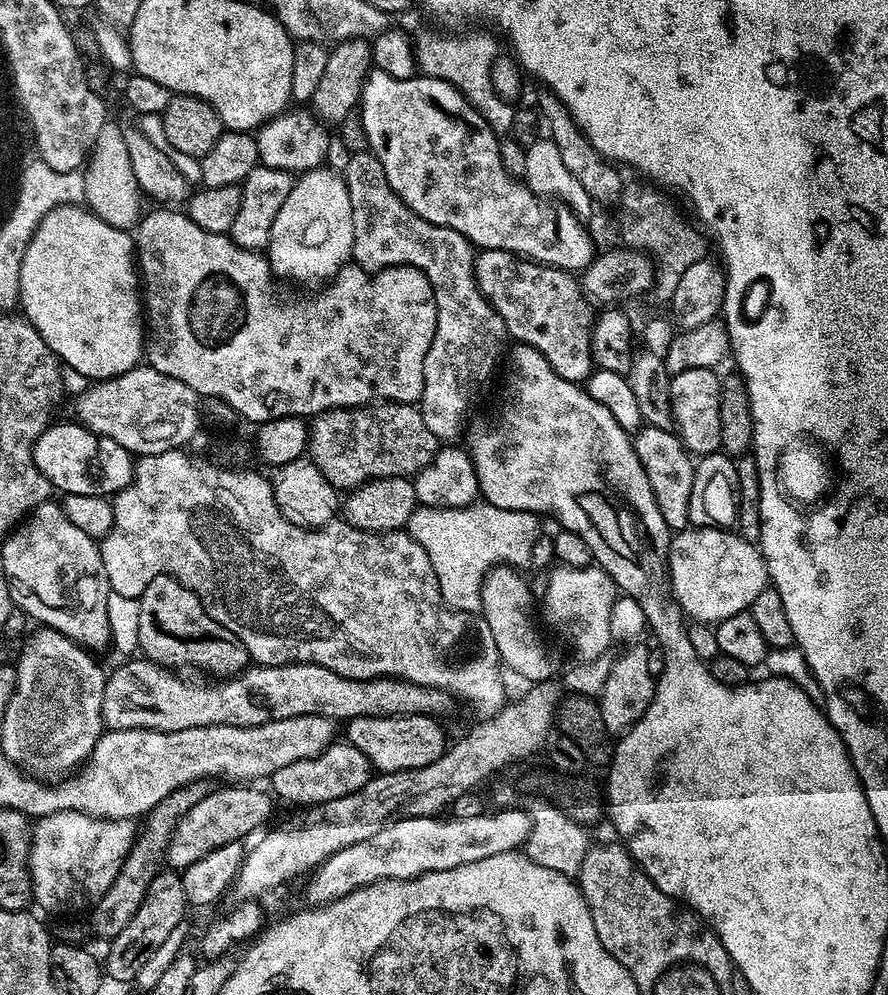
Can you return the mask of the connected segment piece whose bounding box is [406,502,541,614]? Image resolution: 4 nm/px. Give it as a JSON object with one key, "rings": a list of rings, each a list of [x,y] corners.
{"rings":[[[487,502],[470,504],[466,508],[425,508],[417,506],[408,519],[407,533],[422,550],[426,550],[426,558],[430,558],[430,566],[434,566],[434,574],[438,578],[440,599],[454,612],[476,614],[481,611],[480,591],[484,580],[493,568],[507,566],[517,570],[527,569],[531,562],[531,548],[534,546],[541,521],[531,512],[518,510],[502,510]]]}

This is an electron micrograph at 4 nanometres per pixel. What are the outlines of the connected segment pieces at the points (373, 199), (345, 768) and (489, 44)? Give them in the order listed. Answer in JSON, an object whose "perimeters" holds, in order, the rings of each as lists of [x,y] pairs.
{"perimeters":[[[[354,152],[349,158],[349,165],[346,166],[342,173],[345,186],[348,188],[350,194],[350,210],[354,218],[354,246],[352,247],[351,259],[354,261],[355,267],[362,268],[366,272],[377,273],[382,272],[386,268],[417,268],[424,277],[428,279],[428,284],[432,288],[432,293],[436,299],[436,333],[434,334],[434,342],[430,342],[430,350],[426,354],[426,366],[424,367],[424,389],[418,401],[418,407],[422,418],[426,422],[426,427],[430,429],[430,434],[434,434],[437,440],[441,442],[456,442],[460,436],[460,431],[464,428],[464,415],[468,412],[468,407],[479,398],[484,392],[484,387],[492,380],[492,375],[496,372],[496,363],[500,360],[500,351],[504,348],[504,340],[509,339],[506,326],[502,322],[502,318],[495,312],[492,305],[489,304],[488,299],[478,290],[476,285],[476,275],[474,274],[474,266],[476,261],[474,259],[474,245],[468,241],[462,234],[458,234],[449,228],[443,228],[437,224],[426,222],[422,217],[414,215],[409,208],[402,202],[396,194],[394,194],[392,187],[386,182],[386,174],[382,170],[382,166],[376,161],[375,156],[371,152]]],[[[333,742],[328,745],[325,752],[320,752],[314,758],[306,758],[298,762],[290,762],[290,766],[282,766],[282,770],[278,770],[270,778],[272,784],[271,791],[277,797],[281,796],[288,804],[304,804],[300,806],[315,806],[317,804],[325,804],[331,800],[338,798],[346,798],[346,794],[354,794],[354,790],[362,790],[362,786],[366,786],[366,782],[371,780],[374,775],[372,763],[352,744],[347,742]]],[[[430,32],[420,41],[415,41],[414,49],[415,67],[423,75],[454,85],[468,100],[470,107],[491,126],[493,132],[511,133],[508,131],[516,120],[516,112],[512,109],[515,107],[497,95],[492,82],[492,63],[498,55],[494,41],[486,36],[464,36],[461,40],[455,40],[452,36],[435,36]]]]}

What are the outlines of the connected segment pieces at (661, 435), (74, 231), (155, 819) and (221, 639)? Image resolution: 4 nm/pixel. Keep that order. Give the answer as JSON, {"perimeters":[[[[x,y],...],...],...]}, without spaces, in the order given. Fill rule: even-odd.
{"perimeters":[[[[644,426],[635,433],[634,447],[638,454],[638,462],[642,462],[642,470],[646,470],[646,478],[650,478],[650,490],[654,490],[654,502],[658,502],[658,510],[673,533],[680,533],[689,527],[690,489],[694,486],[693,457],[679,435],[675,431]]],[[[83,207],[55,208],[50,210],[50,214],[46,214],[46,218],[42,218],[42,222],[36,227],[36,232],[30,238],[30,242],[26,246],[26,254],[22,258],[18,304],[19,307],[24,307],[23,315],[38,330],[38,334],[46,342],[49,350],[56,355],[61,365],[73,367],[74,370],[78,370],[79,374],[87,376],[89,381],[99,382],[108,380],[112,376],[120,376],[123,372],[128,372],[141,363],[142,353],[146,348],[146,332],[142,327],[142,280],[138,275],[137,261],[134,259],[133,237],[127,231],[108,225],[100,220],[95,213],[85,210]]],[[[206,780],[187,783],[186,786],[171,791],[166,798],[162,798],[162,802],[158,802],[158,806],[151,808],[148,815],[143,817],[136,833],[136,839],[132,841],[128,857],[122,862],[110,890],[106,890],[106,894],[101,900],[96,901],[91,909],[91,912],[93,911],[92,928],[96,931],[97,937],[117,936],[130,923],[130,918],[134,918],[138,906],[142,906],[142,898],[146,898],[146,890],[155,878],[158,866],[165,863],[168,843],[174,834],[177,822],[194,806],[198,806],[198,802],[202,802],[202,798],[208,796],[211,790],[211,783]]],[[[140,610],[138,642],[143,659],[169,670],[184,670],[180,668],[198,670],[198,660],[200,660],[200,670],[204,670],[204,660],[208,660],[207,671],[211,675],[216,675],[213,676],[216,678],[234,676],[249,667],[250,657],[246,649],[221,624],[214,622],[214,618],[210,618],[210,614],[202,614],[202,611],[200,611],[200,618],[186,618],[186,620],[196,624],[198,630],[192,632],[192,634],[174,634],[160,624],[160,620],[156,618],[154,612],[148,614],[148,610]],[[210,660],[212,660],[211,665]]]]}

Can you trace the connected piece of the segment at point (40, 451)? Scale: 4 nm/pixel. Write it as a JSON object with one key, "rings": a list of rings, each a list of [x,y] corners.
{"rings":[[[79,422],[56,424],[43,432],[30,455],[38,466],[39,475],[45,477],[64,494],[90,494],[109,498],[122,491],[132,481],[133,453],[127,452],[118,442],[105,436],[97,436]]]}

